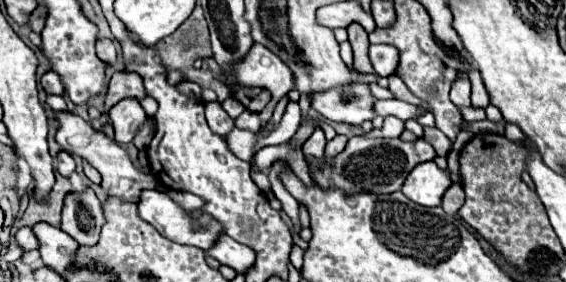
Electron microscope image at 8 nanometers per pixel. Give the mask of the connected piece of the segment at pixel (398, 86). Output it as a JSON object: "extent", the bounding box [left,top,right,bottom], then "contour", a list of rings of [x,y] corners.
{"extent":[388,74,431,111],"contour":[[[396,74],[391,75],[391,77],[388,77],[388,81],[389,81],[388,89],[394,94],[396,99],[405,101],[409,104],[418,107],[420,106],[424,110],[431,111],[428,104],[421,101],[421,99],[419,99],[409,91],[409,89],[399,76],[397,76]]]}

